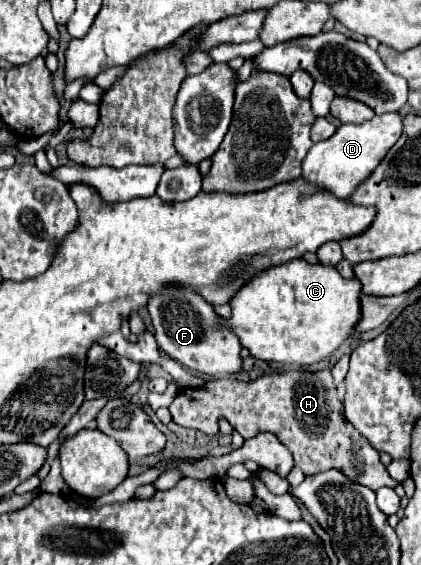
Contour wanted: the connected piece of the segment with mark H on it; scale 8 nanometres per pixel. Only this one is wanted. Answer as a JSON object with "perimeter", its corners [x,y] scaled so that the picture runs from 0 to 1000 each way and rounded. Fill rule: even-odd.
{"perimeter":[[[781,651],[758,658],[648,658],[596,676],[577,676],[553,665],[515,665],[482,687],[425,690],[401,719],[401,729],[416,750],[477,761],[492,772],[511,772],[520,765],[525,740],[534,740],[582,779],[620,765],[644,765],[691,796],[701,825],[710,825],[724,839],[753,839],[796,828],[829,850],[881,867],[938,860],[933,846],[900,818],[895,796],[819,740],[815,712],[800,704]]]}

